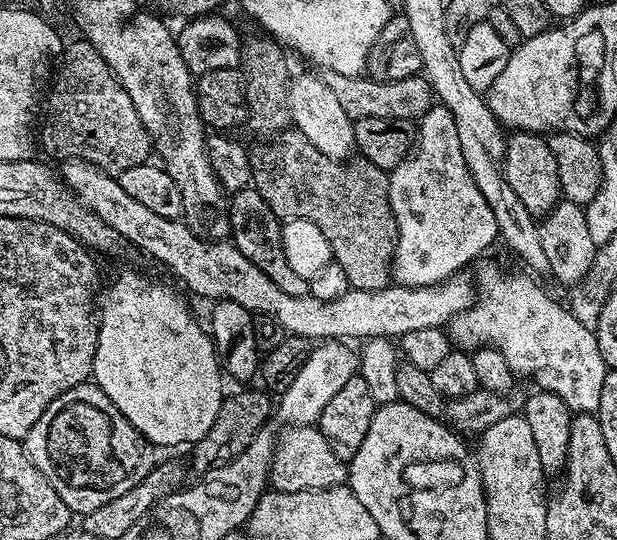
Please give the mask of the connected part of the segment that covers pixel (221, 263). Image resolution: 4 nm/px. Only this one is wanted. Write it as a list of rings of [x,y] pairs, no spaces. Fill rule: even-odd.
[[[72,158],[62,163],[61,169],[62,181],[66,182],[68,190],[83,203],[87,209],[105,224],[116,230],[120,237],[126,241],[133,242],[139,249],[152,254],[157,261],[169,266],[192,290],[195,294],[200,294],[203,298],[218,300],[220,298],[229,298],[241,304],[241,308],[250,310],[252,315],[264,314],[273,316],[277,324],[286,330],[288,334],[296,334],[308,340],[366,340],[369,338],[389,338],[398,340],[403,337],[405,332],[413,332],[420,328],[444,327],[455,314],[462,310],[467,310],[477,297],[476,287],[466,278],[466,273],[460,272],[454,278],[447,278],[444,282],[438,282],[436,286],[397,286],[389,284],[380,290],[353,290],[348,288],[344,294],[337,296],[333,300],[317,300],[310,294],[305,296],[289,296],[289,292],[281,292],[249,256],[245,256],[235,247],[235,243],[230,240],[208,240],[200,236],[196,231],[187,225],[186,221],[179,218],[166,218],[157,216],[153,208],[145,208],[138,200],[133,200],[125,188],[121,188],[118,177],[105,173],[104,170],[98,170],[93,164],[84,162],[82,158]]]

